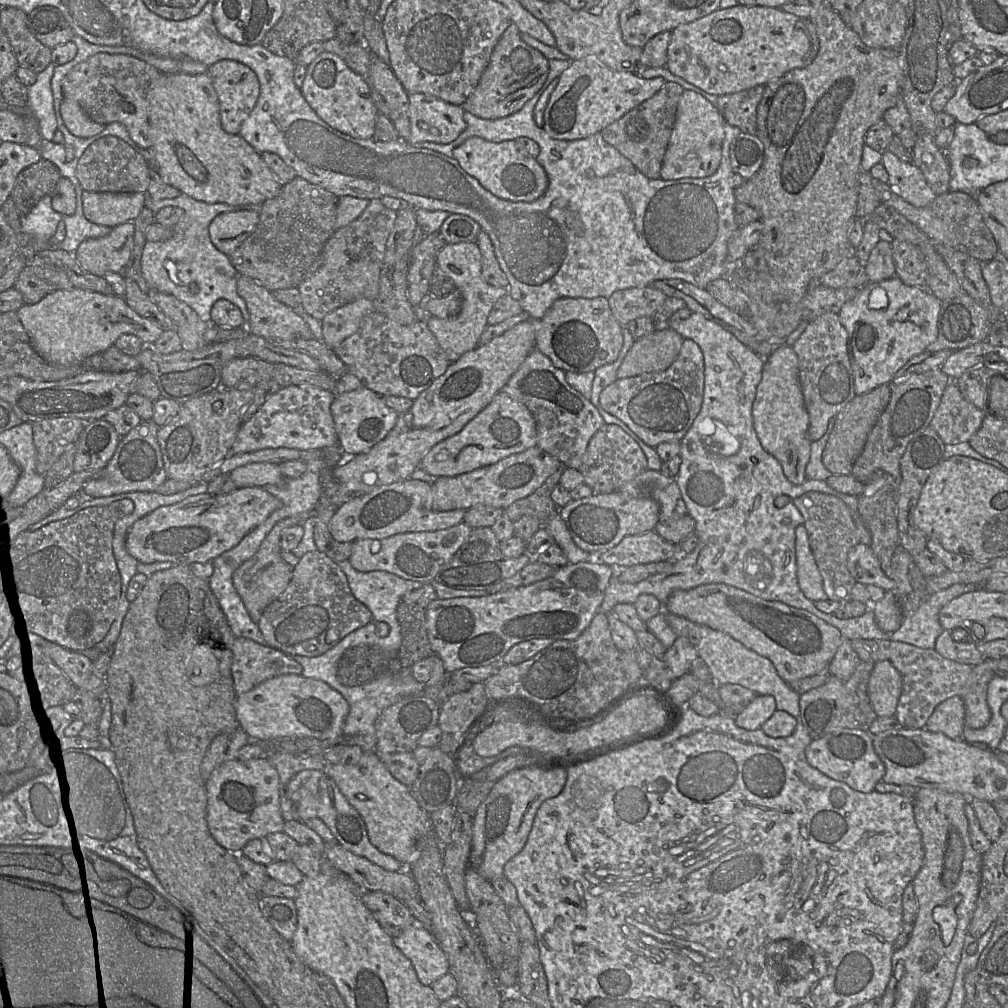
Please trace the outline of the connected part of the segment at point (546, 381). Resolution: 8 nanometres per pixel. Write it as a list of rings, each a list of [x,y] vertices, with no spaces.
[[[534,348],[501,391],[521,402],[532,414],[537,432],[536,446],[557,458],[564,467],[578,470],[590,439],[605,424],[605,421],[590,399],[585,398],[567,383],[565,371],[556,368],[547,356]]]

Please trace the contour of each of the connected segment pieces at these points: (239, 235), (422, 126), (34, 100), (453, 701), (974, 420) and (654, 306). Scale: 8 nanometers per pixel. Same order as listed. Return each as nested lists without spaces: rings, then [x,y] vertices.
[[[251,210],[220,213],[209,225],[211,241],[229,256],[253,233],[258,222],[259,212]]]
[[[409,94],[410,136],[407,143],[417,145],[422,142],[448,144],[456,140],[465,130],[463,118],[465,110],[434,96]]]
[[[51,62],[37,74],[35,83],[28,87],[28,107],[30,113],[37,119],[40,133],[46,141],[53,141],[55,132],[58,130],[51,88],[54,69],[55,65]]]
[[[483,682],[473,683],[467,691],[449,696],[440,707],[437,725],[442,730],[442,738],[438,747],[456,756],[472,726],[489,711],[489,705]]]
[[[956,383],[945,388],[930,426],[945,445],[968,442],[981,427],[985,413],[967,401]]]
[[[636,287],[618,290],[609,298],[609,305],[616,320],[623,326],[639,317],[653,317],[667,296],[652,287]]]

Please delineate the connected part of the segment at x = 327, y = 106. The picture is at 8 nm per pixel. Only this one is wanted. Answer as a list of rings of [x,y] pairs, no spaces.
[[[323,51],[307,66],[301,92],[315,113],[332,128],[356,139],[373,139],[379,113],[371,88],[336,54]]]

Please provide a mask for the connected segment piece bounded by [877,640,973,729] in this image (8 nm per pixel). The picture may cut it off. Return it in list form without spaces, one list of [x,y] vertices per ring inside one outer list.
[[[878,641],[877,660],[889,661],[902,678],[902,693],[894,717],[905,729],[925,728],[935,708],[943,701],[961,696],[973,666],[944,658],[934,648],[926,649],[903,642]]]

